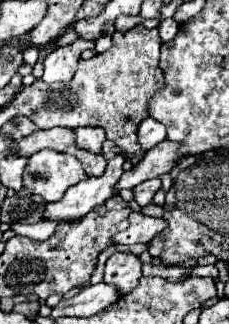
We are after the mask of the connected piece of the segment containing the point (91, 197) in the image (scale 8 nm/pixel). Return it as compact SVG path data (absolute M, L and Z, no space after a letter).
M118 154L108 160L106 172L98 178L86 178L72 186L62 200L54 204L46 204L44 218L48 220L62 220L62 218L82 218L96 206L104 204L112 196L116 196L116 182L122 176L124 156Z

